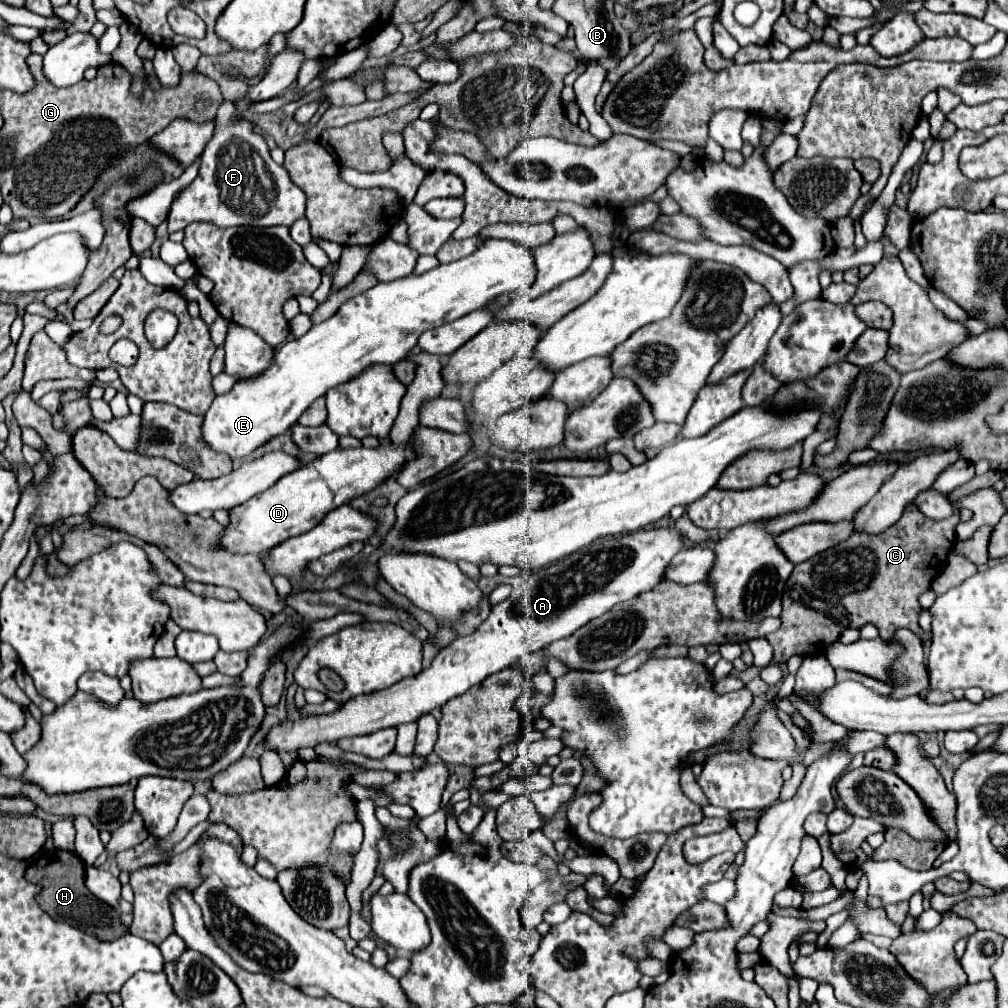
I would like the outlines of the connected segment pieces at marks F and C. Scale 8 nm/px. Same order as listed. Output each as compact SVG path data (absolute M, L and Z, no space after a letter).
M224 100L216 112L216 130L212 140L206 144L202 152L202 164L196 180L186 186L180 196L172 202L170 214L168 214L168 230L176 232L186 228L192 222L210 222L218 228L232 228L232 226L292 226L294 220L304 216L304 192L290 180L284 166L278 166L270 158L270 150L264 142L264 138L254 130L254 126L246 120L240 120L238 124L232 124L232 116L236 114L236 106L230 100Z
M910 504L902 518L882 534L854 532L838 546L796 564L782 592L782 626L766 636L774 648L774 662L782 664L794 654L808 656L808 652L824 652L826 646L840 638L844 628L860 628L864 624L874 624L884 640L890 640L898 628L908 628L920 638L928 638L918 626L918 614L922 610L918 596L942 572L956 544L954 530L958 522L960 508L956 506L950 518L934 522Z

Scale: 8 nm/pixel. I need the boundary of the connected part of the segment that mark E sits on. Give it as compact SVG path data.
M488 238L480 244L480 248L474 254L470 254L466 258L460 258L460 260L448 262L448 264L440 264L438 268L424 272L420 276L412 274L412 276L406 276L400 280L392 280L386 284L382 282L382 284L372 286L370 290L344 302L332 318L328 318L322 324L312 326L302 338L286 342L274 354L272 368L262 372L258 378L252 378L246 382L236 382L232 392L228 392L224 396L216 396L210 410L204 416L204 424L202 424L204 440L216 452L226 452L232 460L248 456L260 444L286 432L288 426L294 426L298 422L298 418L304 414L304 410L316 398L324 396L326 390L330 390L342 382L348 382L350 378L358 376L370 364L394 364L394 362L404 360L408 356L408 352L416 346L418 336L424 330L438 328L446 322L466 316L472 310L484 308L494 298L498 298L502 294L526 290L534 282L534 274L536 274L534 256L532 256L530 248L526 248L520 242Z

